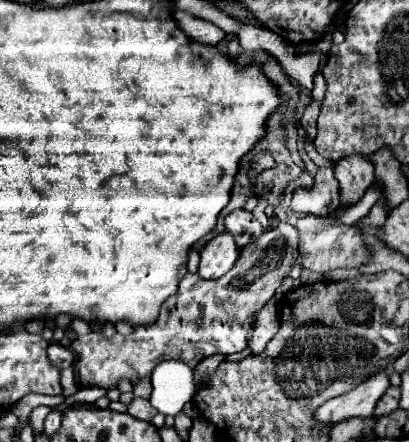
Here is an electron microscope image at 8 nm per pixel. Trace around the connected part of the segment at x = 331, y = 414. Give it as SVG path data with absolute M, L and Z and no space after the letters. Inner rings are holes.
M380 371L374 377L370 377L368 381L360 383L356 389L340 395L340 397L328 399L324 405L320 405L320 409L316 409L314 417L322 425L336 425L340 421L348 421L354 417L368 419L368 417L372 417L378 399L384 395L384 391L388 387L390 387L388 375L384 371Z

